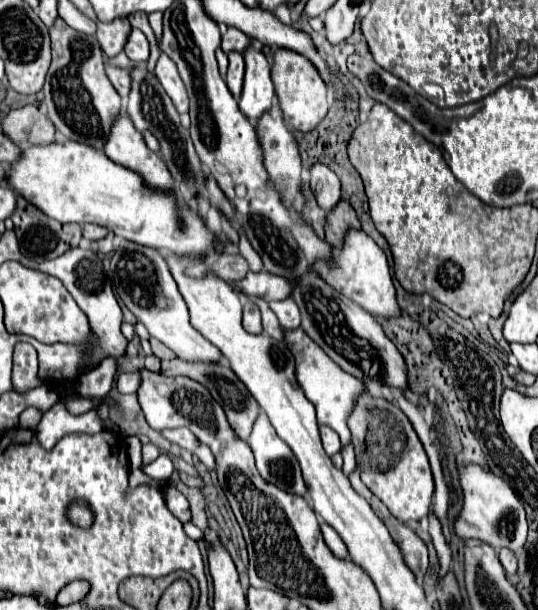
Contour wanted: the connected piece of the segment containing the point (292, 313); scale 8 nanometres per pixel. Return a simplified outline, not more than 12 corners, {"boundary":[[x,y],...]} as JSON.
{"boundary":[[289,297],[271,301],[281,327],[293,329],[301,323],[299,309]]}

